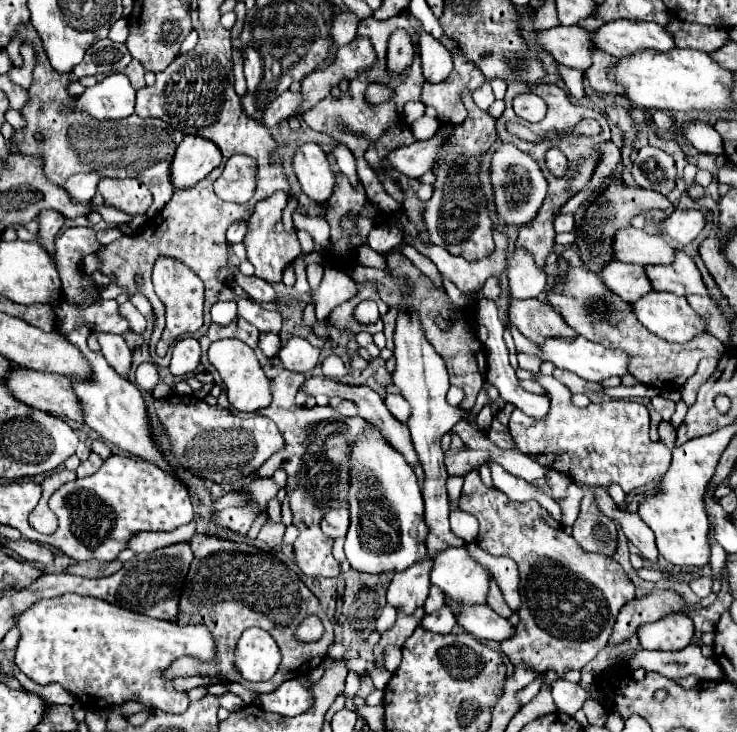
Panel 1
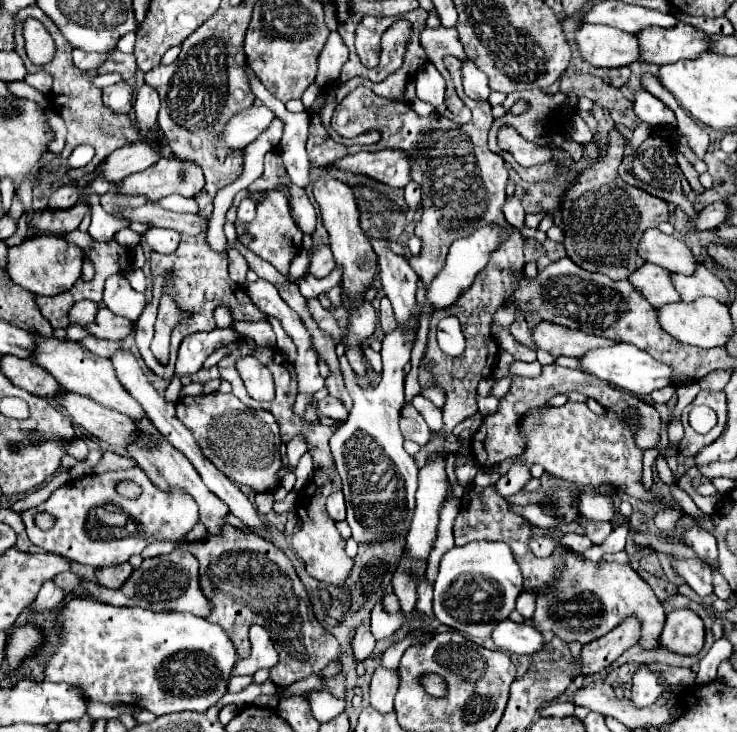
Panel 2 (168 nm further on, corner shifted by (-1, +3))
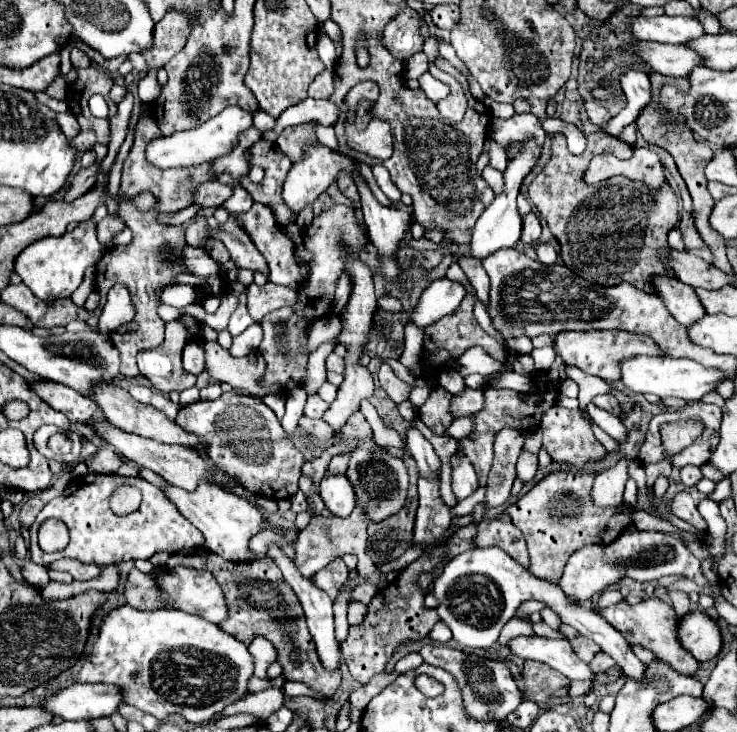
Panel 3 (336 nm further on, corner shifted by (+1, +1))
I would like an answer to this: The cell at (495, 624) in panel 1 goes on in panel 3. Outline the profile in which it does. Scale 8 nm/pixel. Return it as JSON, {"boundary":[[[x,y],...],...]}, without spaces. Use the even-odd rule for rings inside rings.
{"boundary":[[[516,637],[510,641],[510,651],[520,655],[522,659],[536,659],[552,669],[560,671],[568,679],[580,681],[596,681],[596,673],[588,667],[588,663],[580,661],[578,655],[572,651],[566,639],[546,639],[546,637]]]}

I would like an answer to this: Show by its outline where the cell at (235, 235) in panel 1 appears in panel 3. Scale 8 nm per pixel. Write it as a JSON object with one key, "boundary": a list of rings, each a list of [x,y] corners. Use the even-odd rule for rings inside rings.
{"boundary":[[[240,185],[234,189],[234,195],[226,201],[226,209],[230,213],[246,213],[250,207],[252,207],[252,197],[246,189],[242,189]]]}

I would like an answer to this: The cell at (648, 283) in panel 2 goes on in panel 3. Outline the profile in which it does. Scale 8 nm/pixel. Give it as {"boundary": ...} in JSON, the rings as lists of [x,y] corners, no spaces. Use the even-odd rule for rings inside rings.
{"boundary":[[[656,277],[654,289],[666,301],[666,309],[670,311],[670,315],[684,327],[694,325],[706,315],[704,305],[698,301],[696,291],[684,285],[682,281],[670,277]]]}

